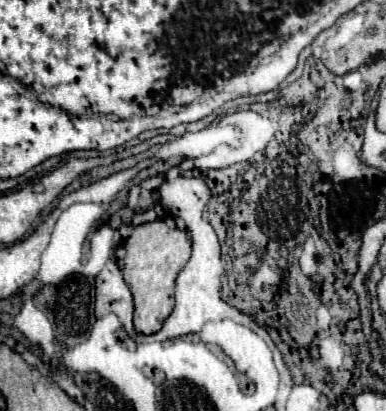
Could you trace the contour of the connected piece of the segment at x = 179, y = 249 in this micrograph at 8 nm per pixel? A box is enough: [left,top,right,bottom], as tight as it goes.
[123,218,191,334]

